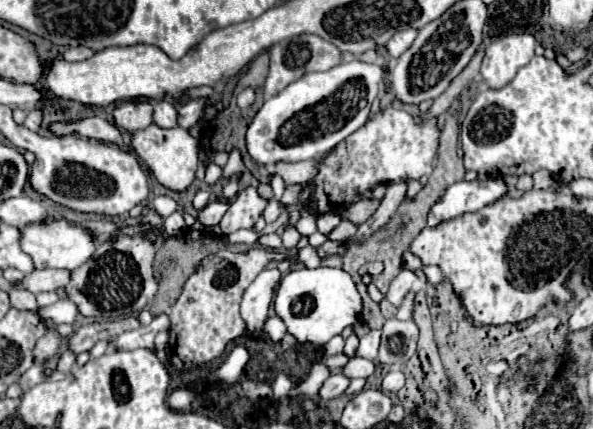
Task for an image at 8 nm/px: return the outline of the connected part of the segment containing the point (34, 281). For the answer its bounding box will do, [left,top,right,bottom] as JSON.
[16,269,70,293]

